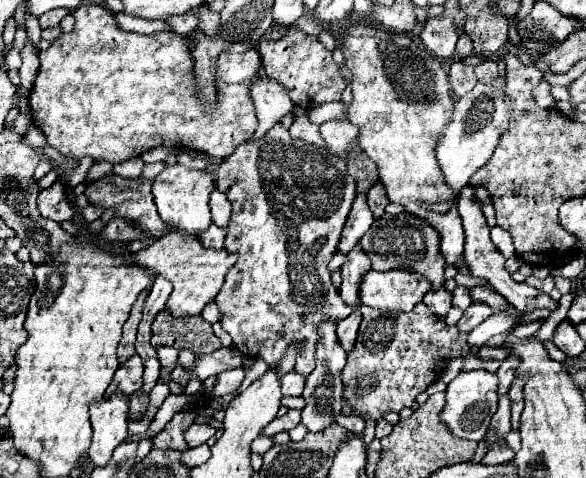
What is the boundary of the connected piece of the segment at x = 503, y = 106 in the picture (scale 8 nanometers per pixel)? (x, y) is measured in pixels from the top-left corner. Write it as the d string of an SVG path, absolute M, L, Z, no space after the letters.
M498 73L492 83L478 81L468 95L460 97L454 105L452 121L444 127L440 143L436 145L438 163L444 175L444 183L460 193L464 185L468 185L470 177L492 157L498 147L502 133L508 129L510 123L510 105L506 103L506 73Z

